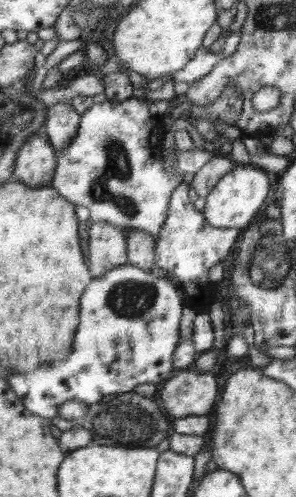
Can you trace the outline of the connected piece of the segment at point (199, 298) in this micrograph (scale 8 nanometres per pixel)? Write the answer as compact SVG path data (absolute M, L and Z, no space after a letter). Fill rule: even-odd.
M183 182L178 185L171 197L165 225L157 234L154 261L159 269L176 279L176 283L183 288L183 297L186 297L188 305L195 308L197 314L209 313L210 304L215 299L213 283L209 281L209 269L229 255L241 233L233 227L216 228L203 214L191 205L187 184Z

